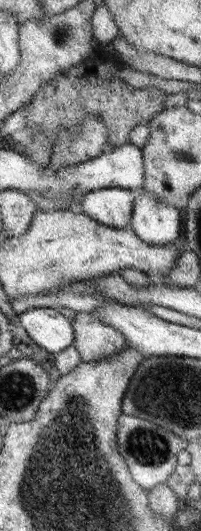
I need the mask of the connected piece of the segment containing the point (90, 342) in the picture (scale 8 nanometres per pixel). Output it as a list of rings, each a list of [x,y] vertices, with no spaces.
[[[76,313],[72,325],[75,341],[82,362],[97,362],[111,358],[129,346],[124,337],[113,326],[101,322],[92,313]]]

